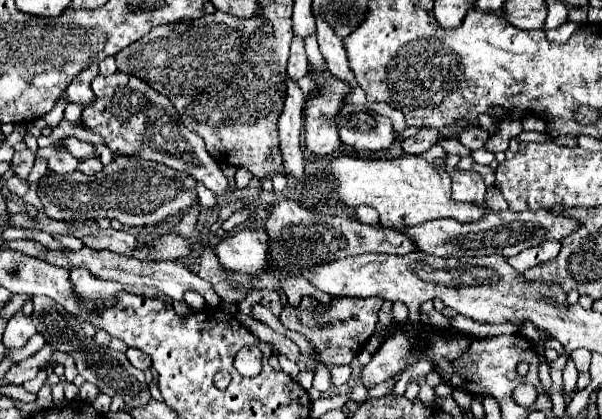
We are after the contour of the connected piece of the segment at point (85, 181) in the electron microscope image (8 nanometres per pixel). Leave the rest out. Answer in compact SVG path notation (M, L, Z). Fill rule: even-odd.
M117 157L113 163L105 165L101 173L89 177L81 171L69 175L51 175L39 179L39 199L43 203L45 215L51 219L67 221L89 221L89 219L117 219L125 227L143 227L157 223L179 211L187 211L195 201L195 181L173 171L161 163L147 161L141 157Z

